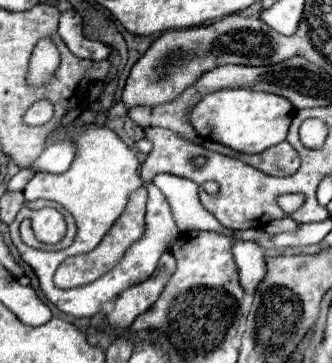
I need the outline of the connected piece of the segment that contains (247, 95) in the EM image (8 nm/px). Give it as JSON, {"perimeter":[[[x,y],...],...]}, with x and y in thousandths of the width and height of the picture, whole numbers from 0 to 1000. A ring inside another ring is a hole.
{"perimeter":[[[657,248],[620,259],[566,309],[566,331],[590,369],[614,386],[645,380],[651,391],[735,424],[783,424],[801,408],[861,386],[886,292],[831,259],[765,253],[765,248]]]}

